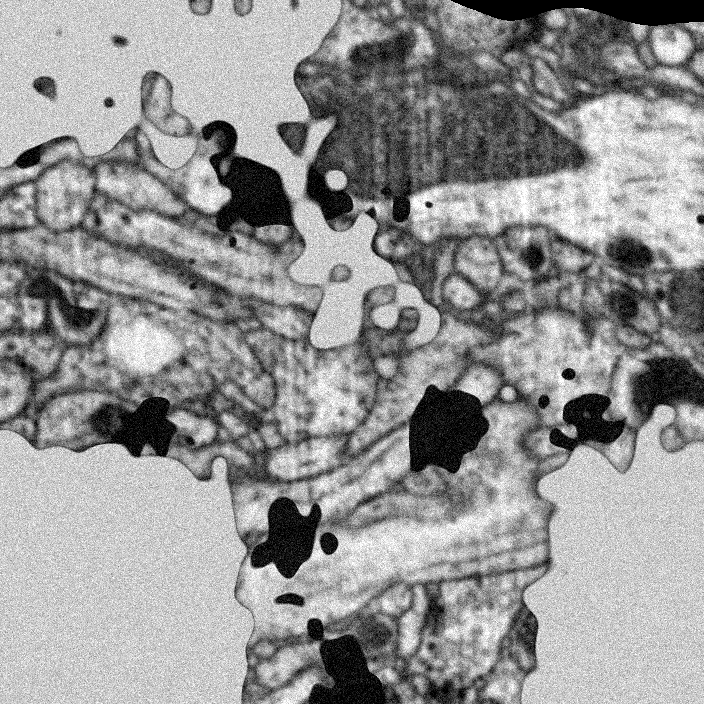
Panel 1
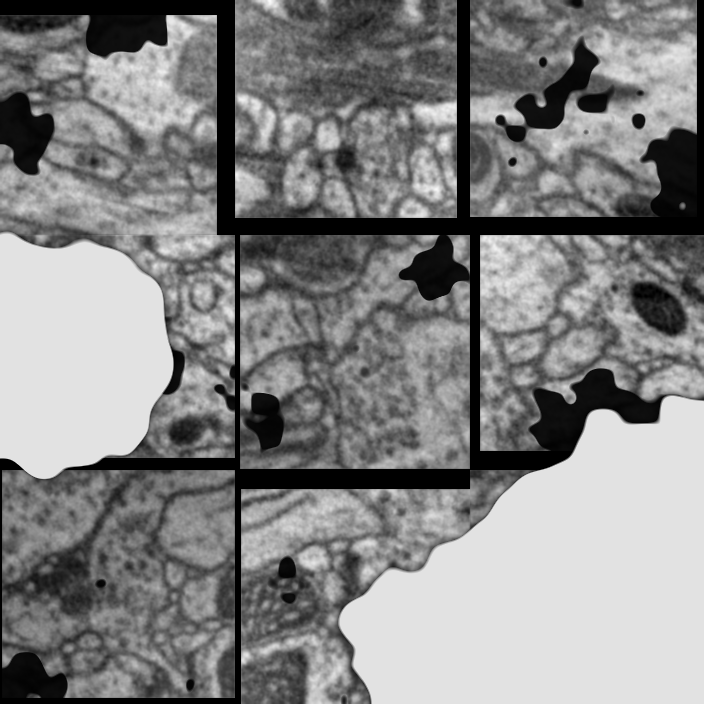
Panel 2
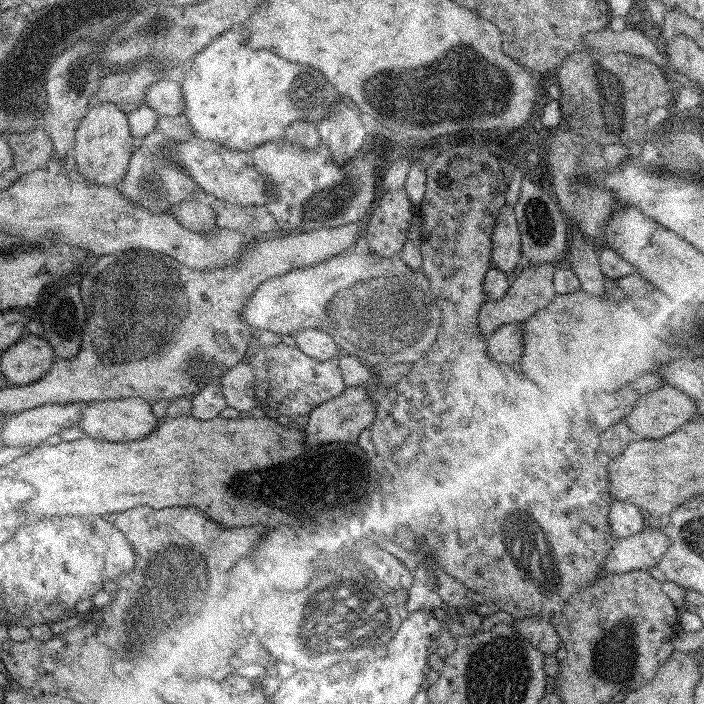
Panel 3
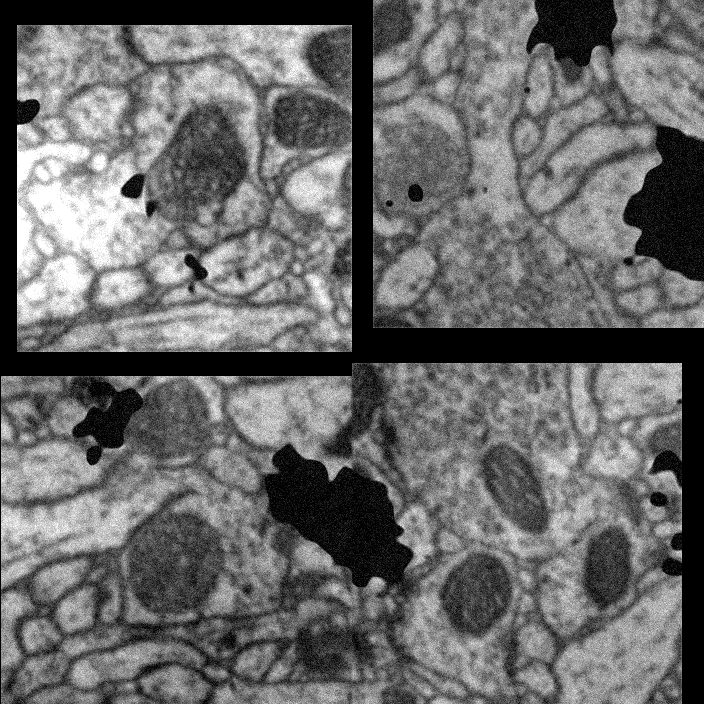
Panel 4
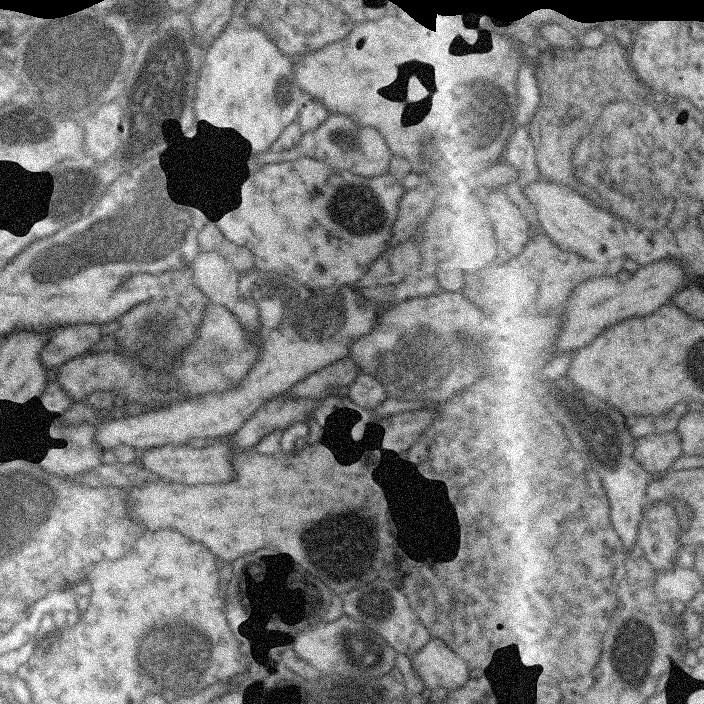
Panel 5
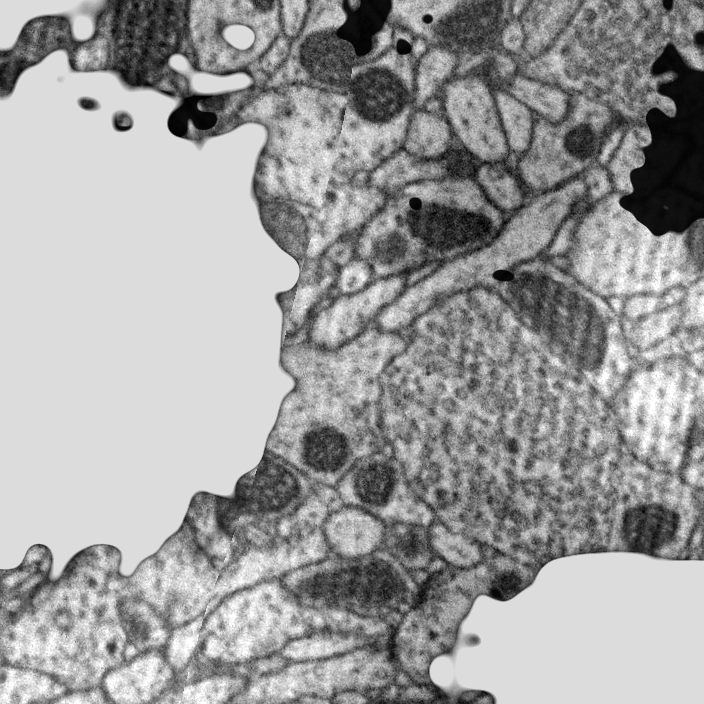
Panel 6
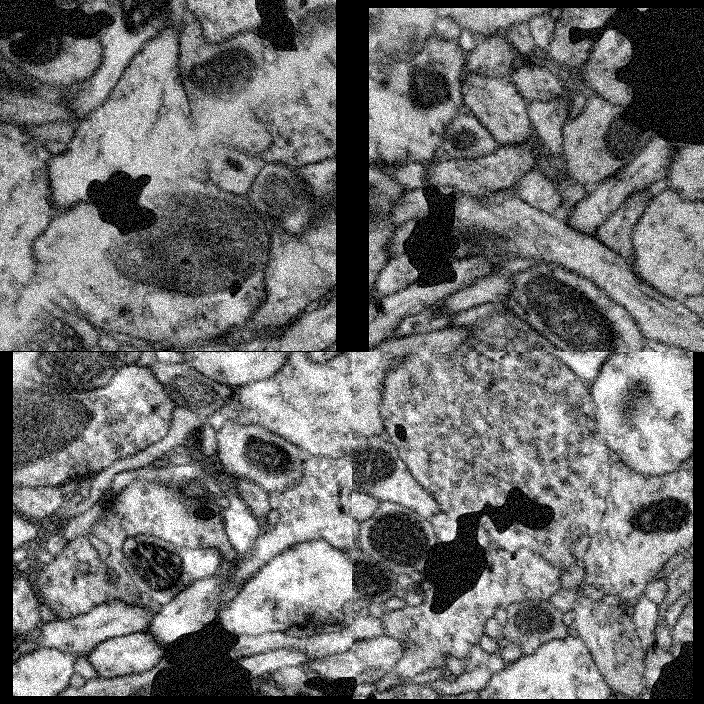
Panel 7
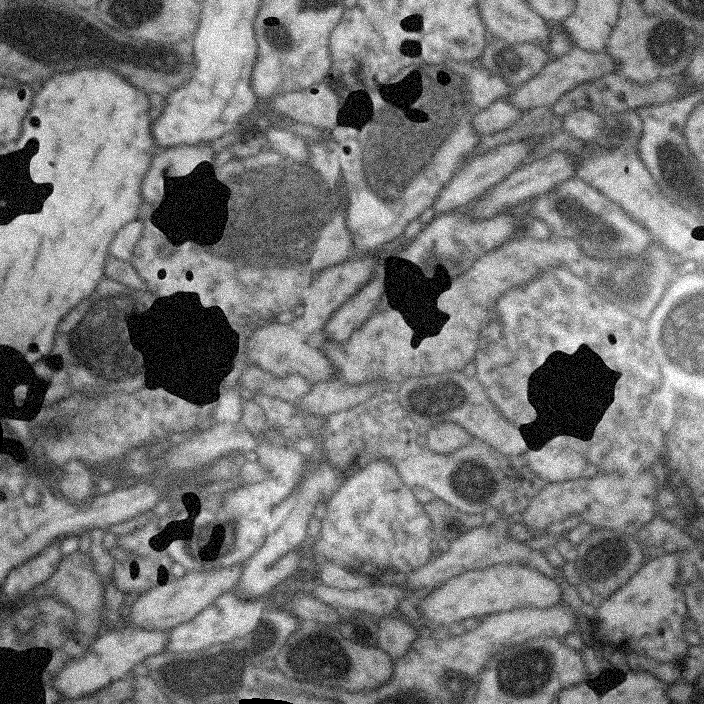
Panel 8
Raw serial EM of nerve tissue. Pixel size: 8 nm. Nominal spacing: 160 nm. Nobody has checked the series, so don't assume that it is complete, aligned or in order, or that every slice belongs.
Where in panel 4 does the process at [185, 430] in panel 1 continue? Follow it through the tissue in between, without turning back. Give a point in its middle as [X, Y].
[253, 662]

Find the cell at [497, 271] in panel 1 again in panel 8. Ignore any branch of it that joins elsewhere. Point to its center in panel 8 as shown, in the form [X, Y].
[507, 16]

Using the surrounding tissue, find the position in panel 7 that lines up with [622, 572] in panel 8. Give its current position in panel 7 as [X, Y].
[545, 639]

